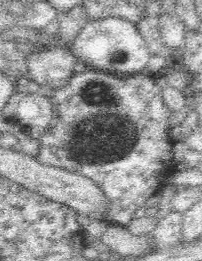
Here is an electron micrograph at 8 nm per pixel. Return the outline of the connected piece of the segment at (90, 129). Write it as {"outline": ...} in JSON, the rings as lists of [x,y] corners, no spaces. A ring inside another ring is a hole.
{"outline":[[[91,68],[75,72],[64,86],[54,90],[40,86],[29,76],[16,81],[17,92],[41,94],[48,98],[52,105],[52,118],[45,134],[42,134],[38,154],[35,157],[46,166],[77,172],[94,181],[110,201],[106,219],[112,224],[126,226],[134,218],[136,210],[144,207],[146,200],[150,196],[155,196],[168,180],[168,176],[174,172],[172,168],[174,142],[169,136],[169,117],[174,112],[164,106],[161,89],[154,82],[154,76],[143,72],[120,78]]]}

